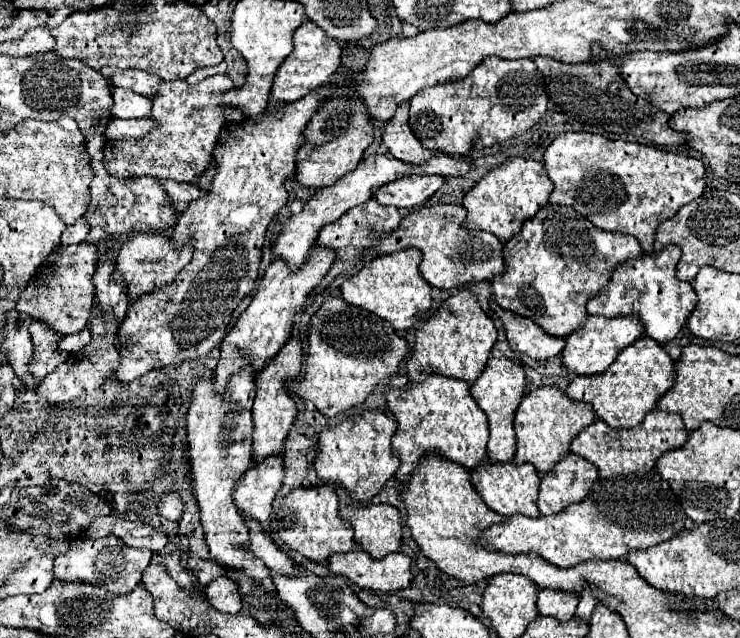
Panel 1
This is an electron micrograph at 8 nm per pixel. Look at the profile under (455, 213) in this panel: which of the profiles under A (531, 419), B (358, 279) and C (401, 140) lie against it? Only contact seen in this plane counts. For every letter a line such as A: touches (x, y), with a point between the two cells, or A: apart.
A: apart
B: touches (419, 263)
C: apart

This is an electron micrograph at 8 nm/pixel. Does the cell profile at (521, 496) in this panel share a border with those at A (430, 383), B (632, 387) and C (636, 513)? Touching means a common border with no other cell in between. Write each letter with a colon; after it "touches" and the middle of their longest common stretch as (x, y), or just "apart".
A: touches (477, 465)
B: apart
C: touches (523, 514)

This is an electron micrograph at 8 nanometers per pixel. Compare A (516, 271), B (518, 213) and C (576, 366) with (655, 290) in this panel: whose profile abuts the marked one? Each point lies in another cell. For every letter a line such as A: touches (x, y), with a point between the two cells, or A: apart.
A: touches (607, 281)
B: apart
C: touches (621, 315)

